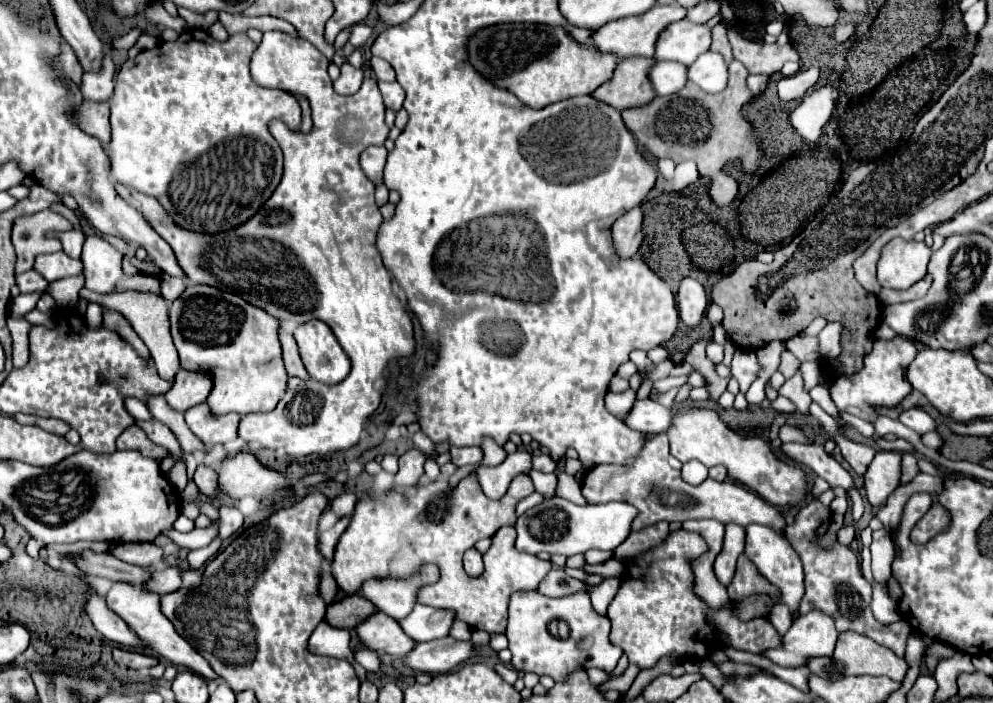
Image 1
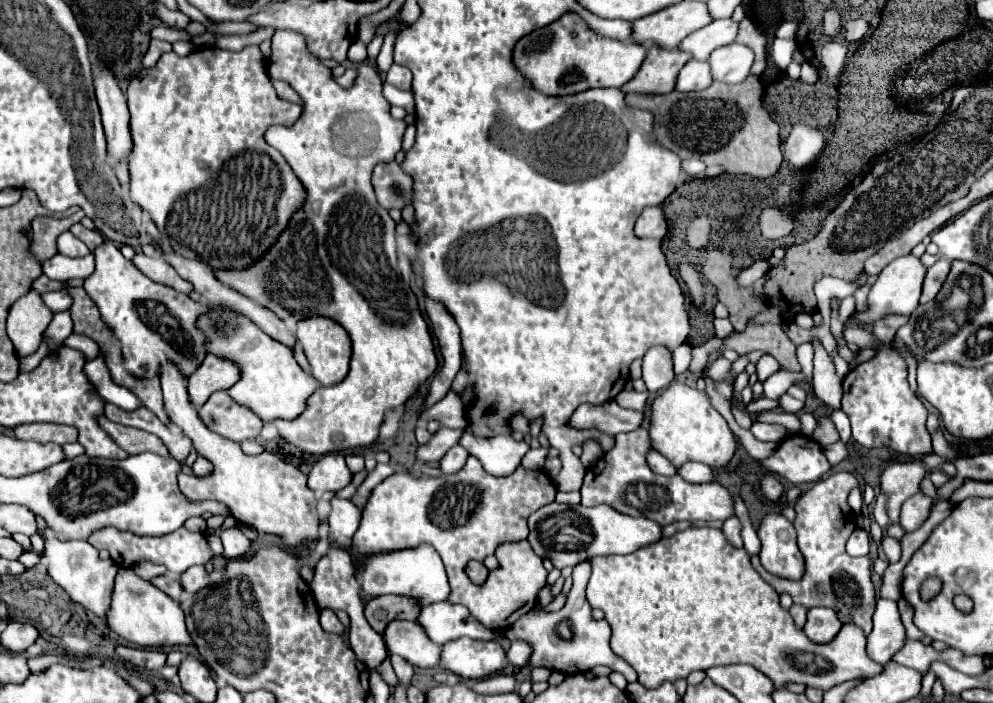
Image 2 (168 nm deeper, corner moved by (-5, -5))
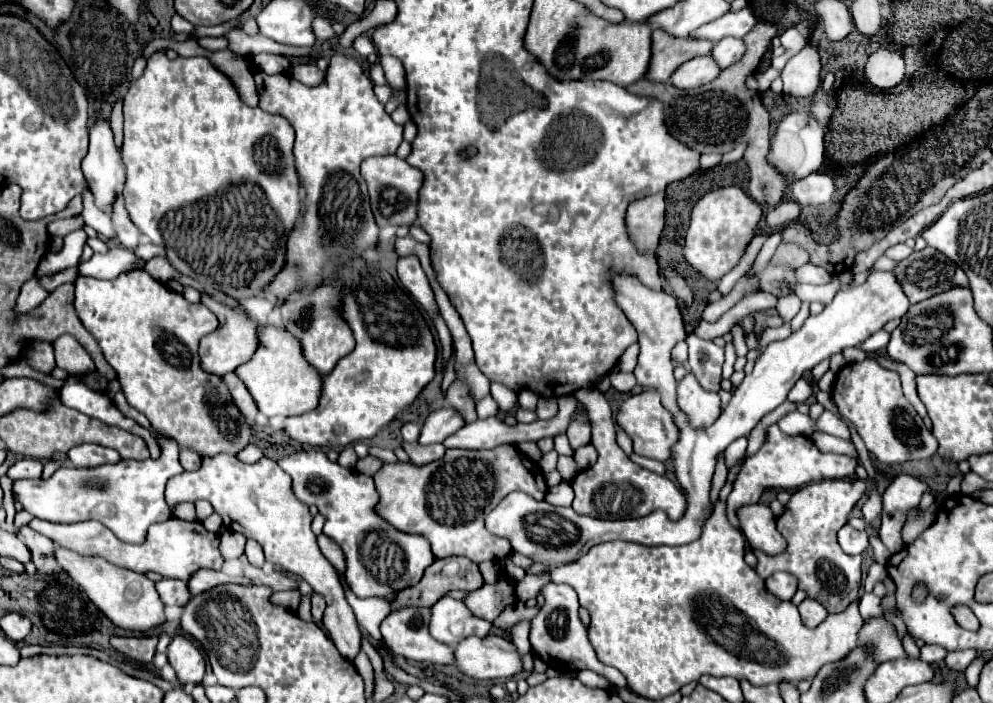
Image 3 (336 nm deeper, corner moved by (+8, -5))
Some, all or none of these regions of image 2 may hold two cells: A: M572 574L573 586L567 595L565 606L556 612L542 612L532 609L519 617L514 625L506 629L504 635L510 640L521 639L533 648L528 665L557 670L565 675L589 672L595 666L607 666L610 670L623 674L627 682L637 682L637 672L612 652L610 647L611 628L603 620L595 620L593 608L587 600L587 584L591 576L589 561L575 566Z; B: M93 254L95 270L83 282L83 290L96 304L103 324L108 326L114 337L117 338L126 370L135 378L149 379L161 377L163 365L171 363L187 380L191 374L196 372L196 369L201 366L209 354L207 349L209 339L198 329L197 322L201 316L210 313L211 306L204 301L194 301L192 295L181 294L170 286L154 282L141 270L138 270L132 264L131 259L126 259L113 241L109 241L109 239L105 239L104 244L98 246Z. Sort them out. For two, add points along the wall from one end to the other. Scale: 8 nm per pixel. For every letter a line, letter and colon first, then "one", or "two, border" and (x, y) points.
A: one
B: one

